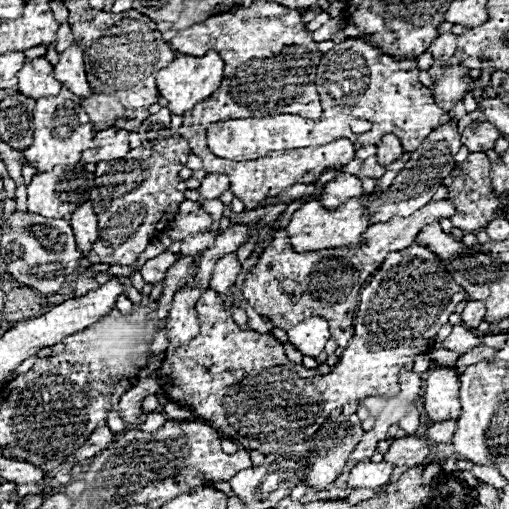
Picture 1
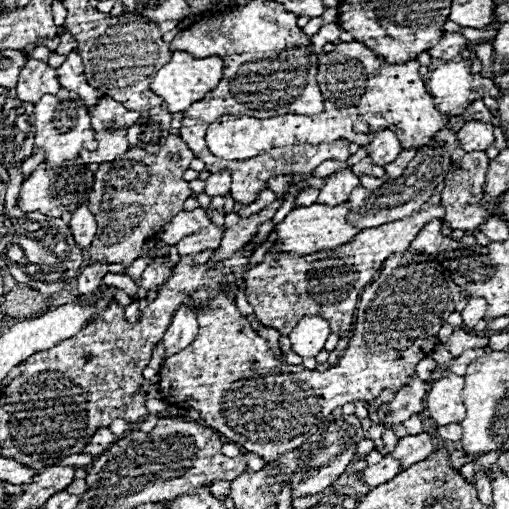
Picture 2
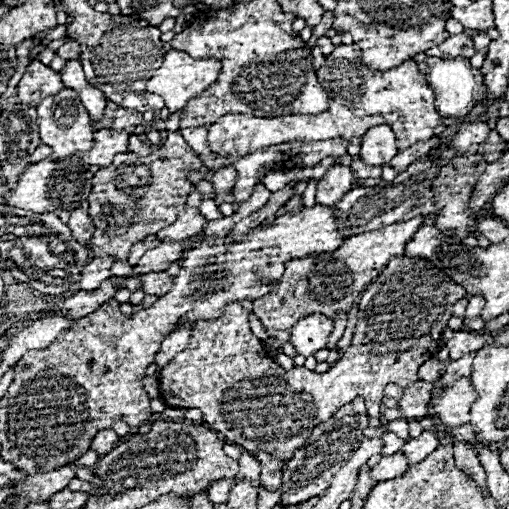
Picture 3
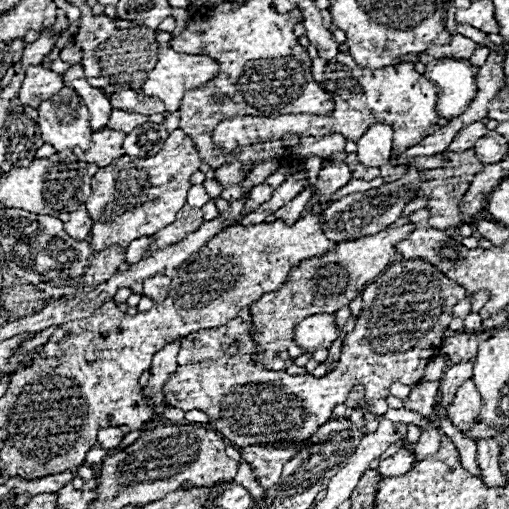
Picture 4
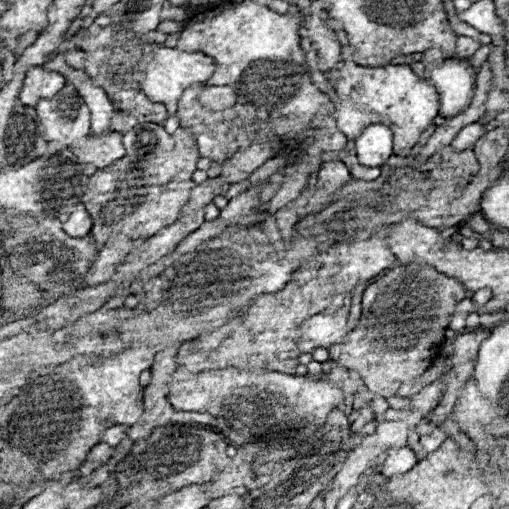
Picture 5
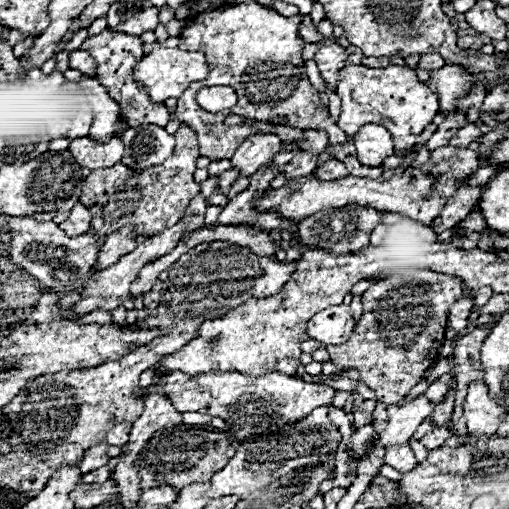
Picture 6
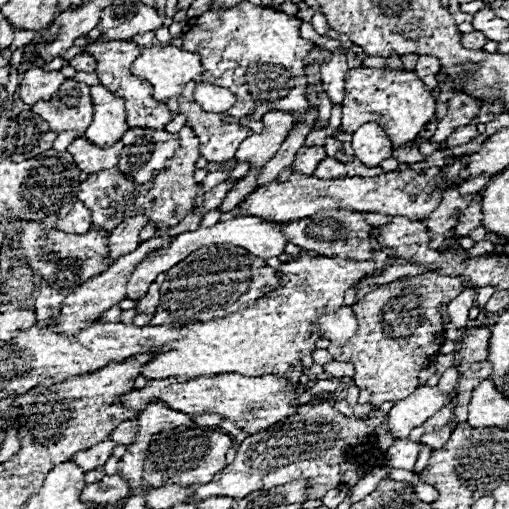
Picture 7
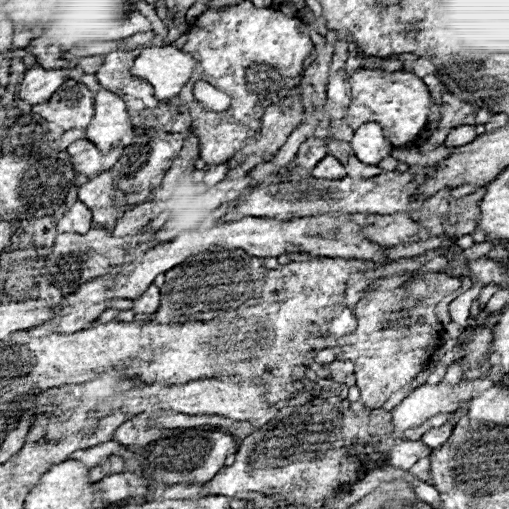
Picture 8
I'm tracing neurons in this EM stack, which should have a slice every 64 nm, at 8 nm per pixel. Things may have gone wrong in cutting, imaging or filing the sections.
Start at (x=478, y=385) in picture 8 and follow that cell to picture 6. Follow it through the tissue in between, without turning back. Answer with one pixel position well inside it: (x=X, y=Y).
(x=403, y=420)

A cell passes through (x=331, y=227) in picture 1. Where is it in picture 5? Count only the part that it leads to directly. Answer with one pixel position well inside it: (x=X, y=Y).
(x=51, y=426)

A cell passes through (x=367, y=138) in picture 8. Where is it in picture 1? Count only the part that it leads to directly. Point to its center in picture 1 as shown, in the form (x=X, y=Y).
(x=389, y=150)

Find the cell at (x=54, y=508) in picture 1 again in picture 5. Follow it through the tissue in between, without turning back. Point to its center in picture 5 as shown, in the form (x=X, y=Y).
(x=80, y=500)

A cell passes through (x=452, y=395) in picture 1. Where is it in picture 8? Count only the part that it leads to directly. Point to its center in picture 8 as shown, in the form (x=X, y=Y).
(x=499, y=405)

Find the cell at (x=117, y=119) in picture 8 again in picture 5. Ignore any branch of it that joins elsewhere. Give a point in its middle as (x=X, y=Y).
(x=102, y=110)

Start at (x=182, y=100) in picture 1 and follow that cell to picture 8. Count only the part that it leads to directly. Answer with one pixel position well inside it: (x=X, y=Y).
(x=164, y=66)

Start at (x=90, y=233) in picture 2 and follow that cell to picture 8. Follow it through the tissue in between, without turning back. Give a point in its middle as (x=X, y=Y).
(x=78, y=220)

